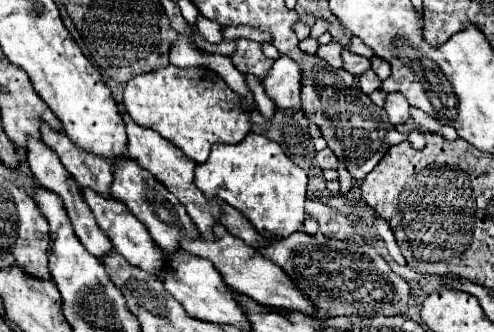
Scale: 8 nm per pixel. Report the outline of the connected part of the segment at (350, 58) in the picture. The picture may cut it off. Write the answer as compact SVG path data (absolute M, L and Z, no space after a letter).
M342 49L342 69L346 69L350 75L358 77L362 75L366 69L370 69L370 59L366 57L360 57L360 55L354 55L350 53L348 49Z

